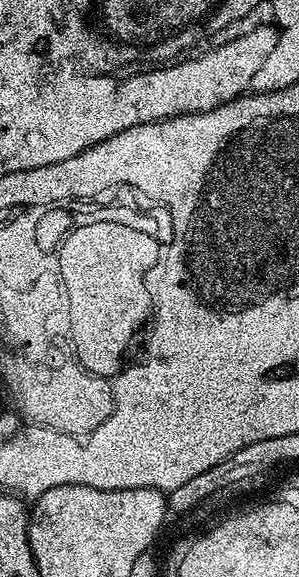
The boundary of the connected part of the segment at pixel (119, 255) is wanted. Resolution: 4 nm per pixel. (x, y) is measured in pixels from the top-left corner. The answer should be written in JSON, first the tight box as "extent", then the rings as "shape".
{"extent":[57,218,155,378],"shape":[[[97,218],[90,224],[78,223],[70,231],[69,235],[61,242],[57,249],[57,261],[63,278],[63,286],[67,286],[67,302],[69,303],[69,317],[71,318],[71,330],[68,337],[73,346],[73,354],[83,367],[96,376],[106,378],[116,377],[126,363],[125,351],[133,340],[133,335],[145,324],[149,311],[154,311],[155,300],[141,283],[145,275],[150,275],[148,259],[141,258],[137,253],[139,239],[132,232],[128,222],[121,224],[117,218]]]}

